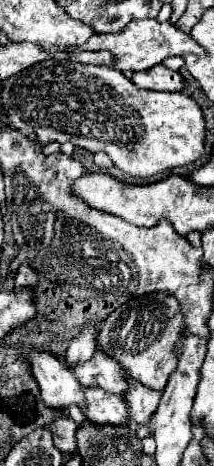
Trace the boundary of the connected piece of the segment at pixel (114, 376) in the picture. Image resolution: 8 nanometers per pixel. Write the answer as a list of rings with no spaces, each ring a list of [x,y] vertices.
[[[96,351],[88,363],[78,365],[74,373],[84,387],[100,387],[114,395],[124,395],[130,387],[124,369],[100,351]]]

